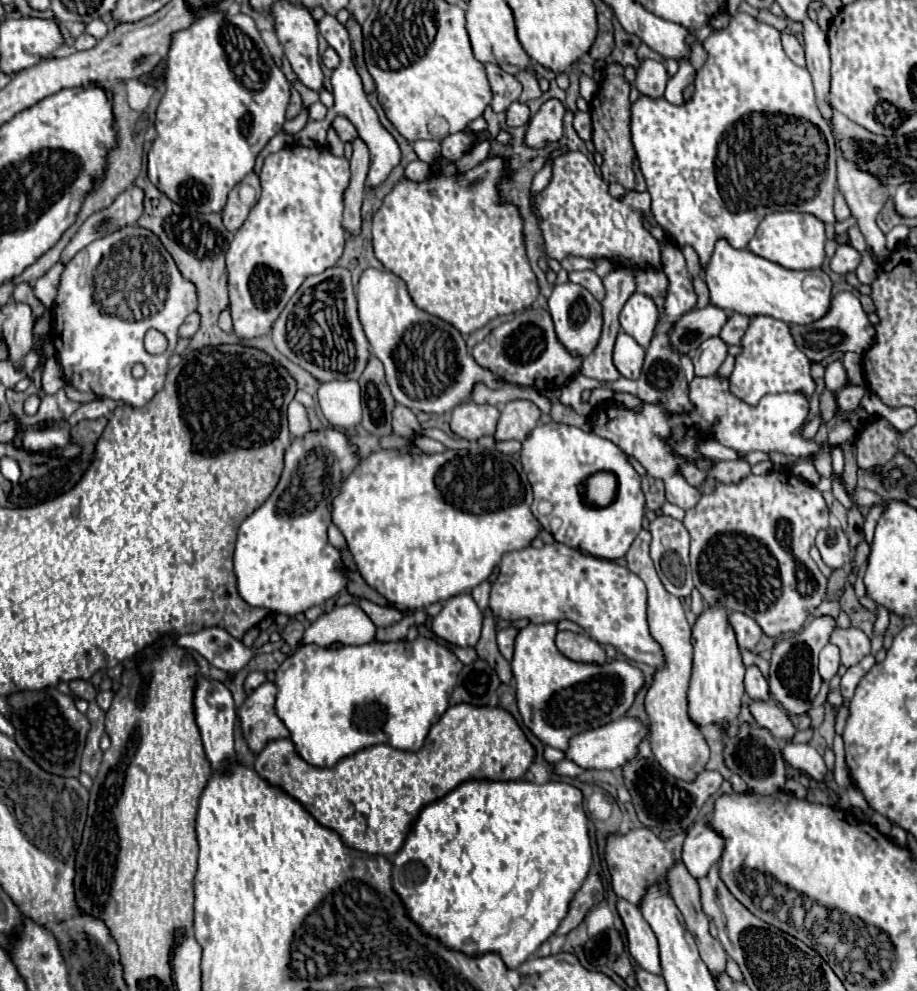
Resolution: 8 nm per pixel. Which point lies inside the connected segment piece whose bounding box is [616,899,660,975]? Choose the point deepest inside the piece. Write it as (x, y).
(643, 946)

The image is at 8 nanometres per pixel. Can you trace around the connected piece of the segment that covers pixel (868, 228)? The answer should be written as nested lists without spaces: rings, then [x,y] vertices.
[[[838,153],[838,187],[844,193],[846,203],[848,203],[850,211],[852,211],[852,215],[858,219],[858,227],[860,227],[860,231],[862,231],[868,247],[872,249],[874,257],[878,257],[880,263],[884,263],[884,259],[888,259],[888,255],[892,251],[886,247],[886,237],[884,237],[884,233],[876,225],[876,215],[882,209],[882,205],[886,203],[886,199],[888,199],[888,189],[882,187],[870,173],[864,173],[864,171],[856,169],[850,161],[842,159],[840,153]]]

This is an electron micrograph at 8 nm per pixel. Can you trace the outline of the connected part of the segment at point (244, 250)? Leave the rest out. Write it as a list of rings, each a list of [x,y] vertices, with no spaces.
[[[284,147],[264,159],[260,173],[262,193],[250,217],[236,231],[234,241],[226,253],[228,267],[228,291],[230,291],[230,311],[234,321],[234,331],[238,337],[250,339],[270,331],[272,321],[282,313],[284,305],[298,291],[308,275],[318,275],[328,267],[334,267],[342,257],[346,231],[342,227],[344,213],[344,191],[350,183],[350,169],[346,157],[332,155],[326,147]]]

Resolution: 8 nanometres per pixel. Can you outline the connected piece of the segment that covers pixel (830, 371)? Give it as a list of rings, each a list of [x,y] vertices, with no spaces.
[[[834,361],[826,367],[826,375],[824,375],[824,381],[826,381],[826,387],[834,393],[838,393],[840,389],[846,385],[846,371],[842,367],[840,361]]]

